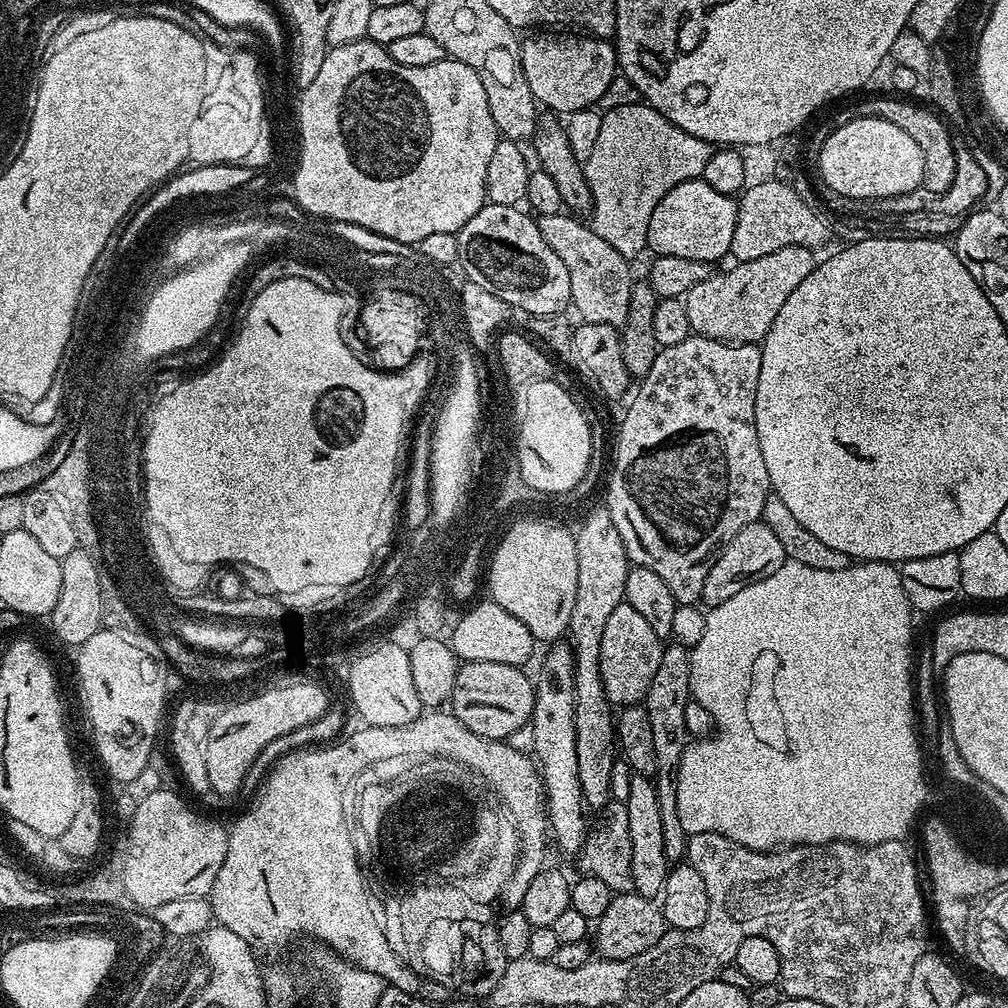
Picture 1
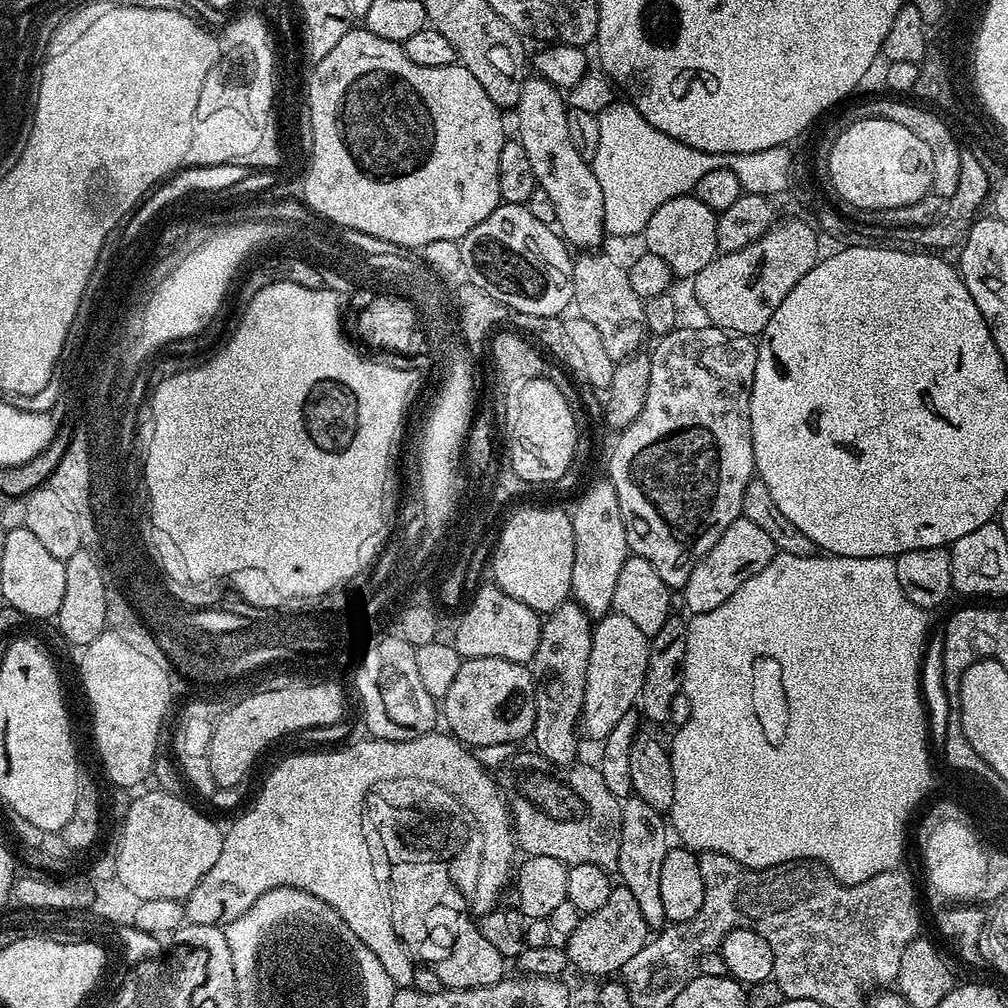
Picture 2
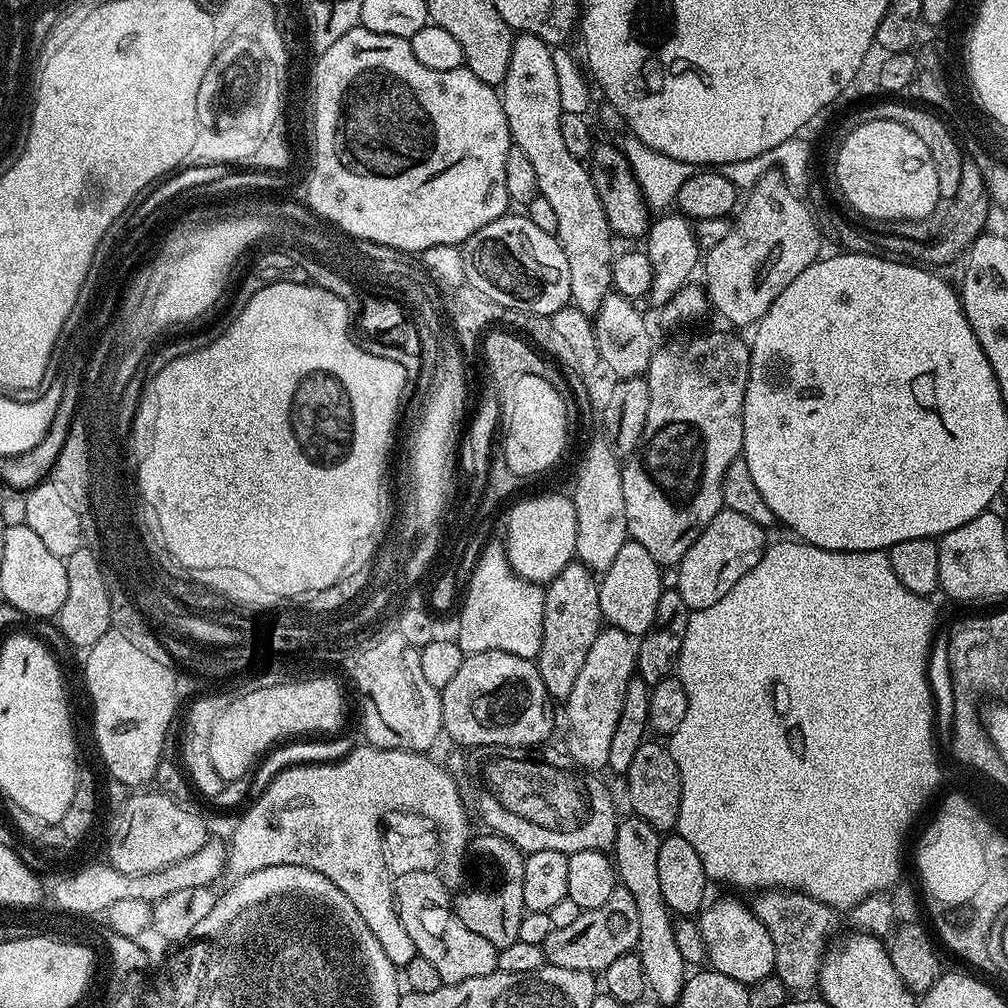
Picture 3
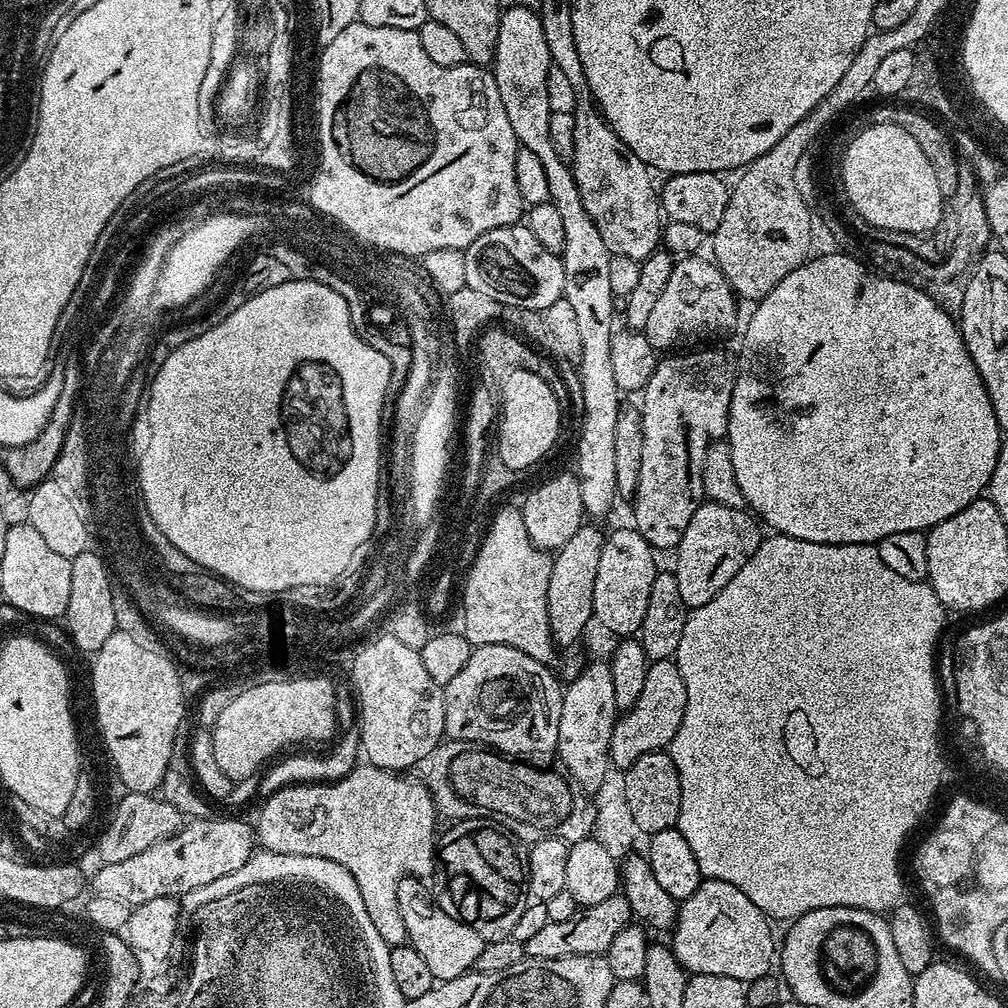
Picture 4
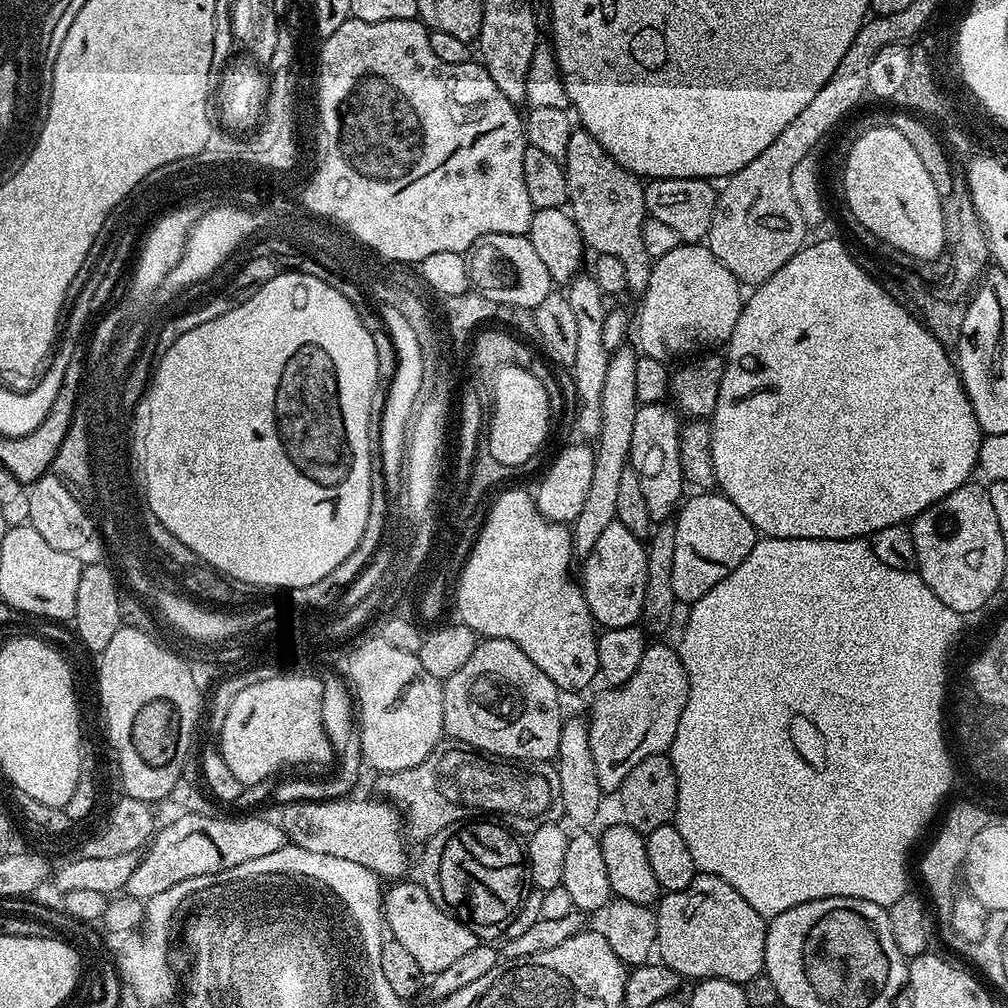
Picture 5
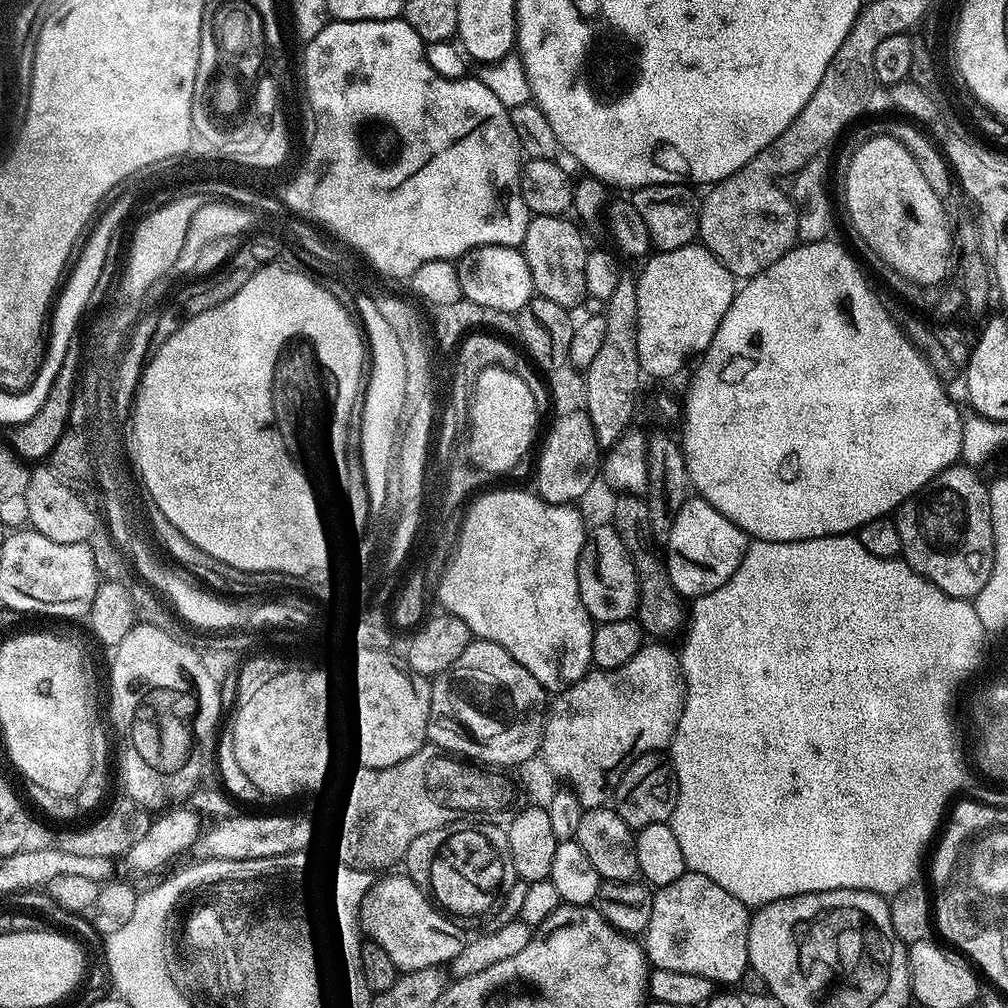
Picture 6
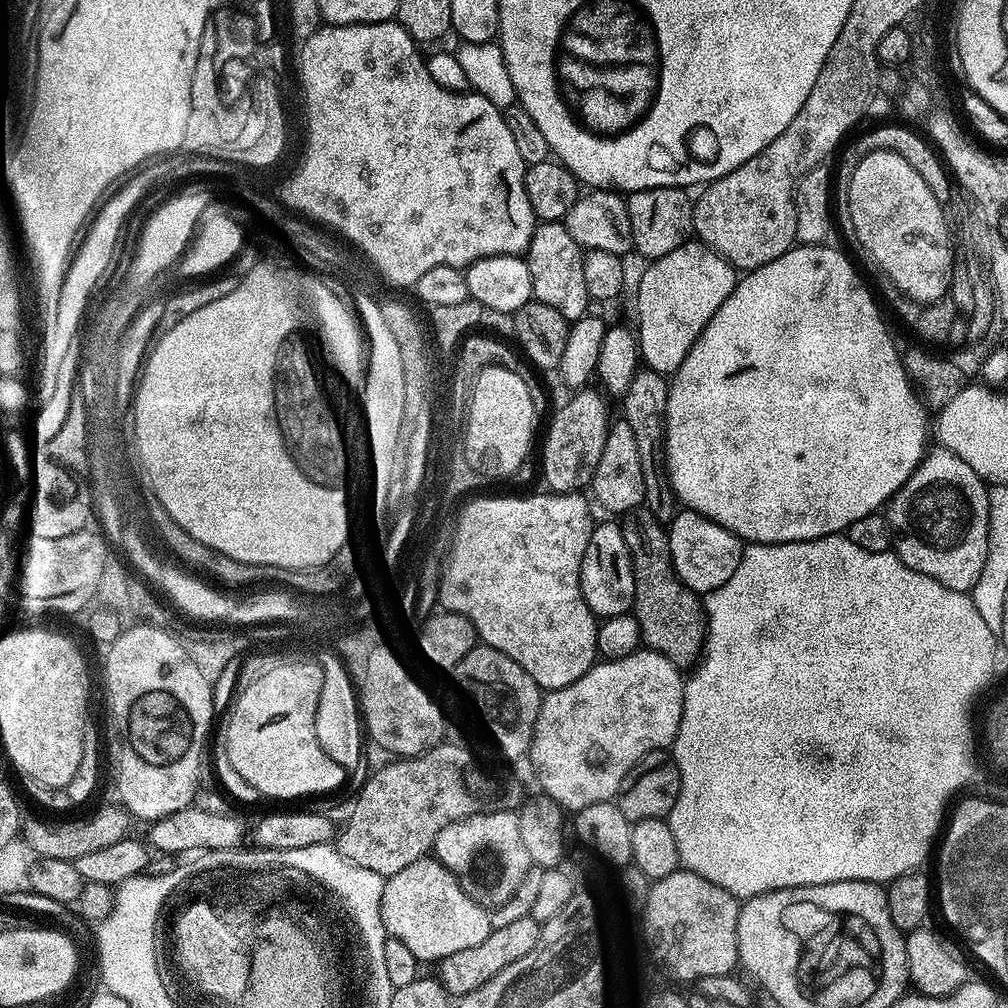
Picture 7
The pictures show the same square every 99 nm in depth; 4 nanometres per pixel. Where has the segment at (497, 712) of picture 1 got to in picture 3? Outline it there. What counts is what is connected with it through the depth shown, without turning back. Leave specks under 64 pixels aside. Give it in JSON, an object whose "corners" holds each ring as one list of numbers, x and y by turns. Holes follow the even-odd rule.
{"corners":[[486,650,485,652,474,652,468,655,465,655,464,661,462,662,462,666,455,672,454,678,450,682,446,682,446,686,442,689,439,689,440,693,440,701,442,702,442,722,444,723,443,731,446,733,446,736,449,736,451,743,456,746,463,746,465,749,471,750,476,748,482,748,485,745,500,745,506,748,522,748,525,750,531,749,531,744,540,744,544,739,547,738,548,735,552,732,552,707,554,707,553,701,550,699,548,695,548,691,546,690,546,686,542,682,542,674,536,669,536,661,535,660,527,660,526,658,518,658,514,654,506,654,502,650],[506,678,522,678,522,680,526,680,526,682,530,682,530,686,532,686,532,706,528,708,528,712,522,716,522,720,516,724,516,726,512,726,512,730,510,728,504,728,504,730,498,730,498,728,490,728,488,724,484,724,484,700,486,698,476,698,476,696,482,696,482,694,486,694,488,690,492,690,492,688,496,688,502,680,506,680]]}

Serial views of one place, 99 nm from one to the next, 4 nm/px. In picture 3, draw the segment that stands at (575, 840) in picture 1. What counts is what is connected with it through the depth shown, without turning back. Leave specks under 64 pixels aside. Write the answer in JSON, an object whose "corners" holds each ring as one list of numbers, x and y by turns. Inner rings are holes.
{"corners":[[573,562,548,581,544,588,542,646,535,661,536,669,542,674,542,682,553,701,567,701,582,671,582,662,586,662,586,654,590,654,590,646,594,646,594,638,598,638,603,624,600,586,597,573,592,569]]}

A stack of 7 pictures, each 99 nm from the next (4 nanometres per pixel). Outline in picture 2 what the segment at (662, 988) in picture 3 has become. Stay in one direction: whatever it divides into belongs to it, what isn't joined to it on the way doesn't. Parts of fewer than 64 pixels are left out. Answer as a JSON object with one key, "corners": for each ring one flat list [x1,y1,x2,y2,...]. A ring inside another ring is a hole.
{"corners":[[632,794,620,805,620,821,622,834,615,866,615,871,620,872,619,883,626,890,630,890,630,894,634,894,649,929,659,929,665,923,662,910,662,862,666,860,670,849,670,828,666,823,665,813,654,810,654,806,647,805,642,802,642,798]]}

